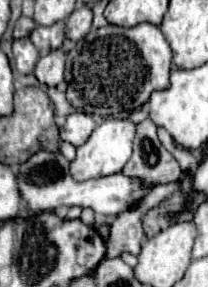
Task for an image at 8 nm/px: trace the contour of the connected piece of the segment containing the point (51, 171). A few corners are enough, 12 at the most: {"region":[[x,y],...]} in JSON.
{"region":[[62,153],[20,165],[18,189],[34,211],[78,205],[100,219],[152,189],[114,173],[78,183]]}

